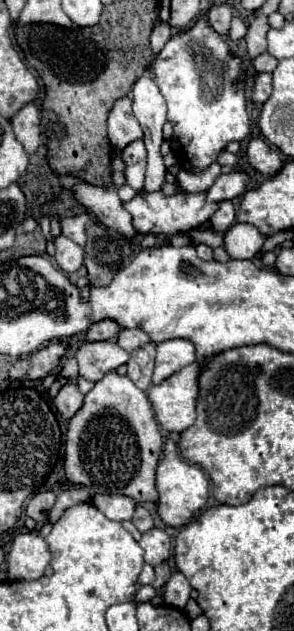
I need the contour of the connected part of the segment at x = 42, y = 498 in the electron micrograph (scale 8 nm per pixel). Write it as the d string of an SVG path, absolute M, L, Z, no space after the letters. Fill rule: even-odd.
M43 491L43 493L37 493L29 503L27 503L27 515L37 521L37 523L45 523L47 521L47 515L49 515L49 509L53 507L55 503L55 495L51 491Z

